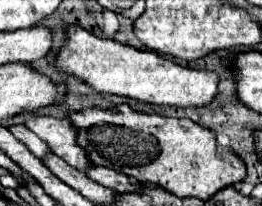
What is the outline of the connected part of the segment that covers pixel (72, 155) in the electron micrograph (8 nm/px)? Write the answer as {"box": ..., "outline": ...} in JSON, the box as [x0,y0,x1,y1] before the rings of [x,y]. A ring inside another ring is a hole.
{"box":[26,115,90,171],"outline":[[[30,115],[26,119],[26,127],[30,127],[32,133],[46,141],[50,151],[62,157],[68,165],[80,171],[90,165],[86,151],[76,145],[76,133],[68,119],[56,119],[50,115]]]}

